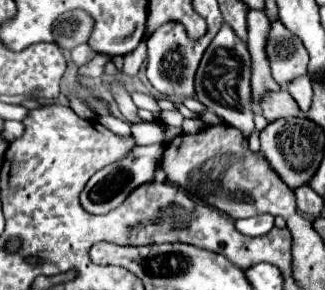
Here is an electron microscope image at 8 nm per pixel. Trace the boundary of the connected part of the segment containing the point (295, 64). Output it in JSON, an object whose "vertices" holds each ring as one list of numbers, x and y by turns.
{"vertices":[[279,19,271,21,265,51,271,65,271,75,281,87,287,87,295,77,307,75,309,53,301,39,293,35]]}

